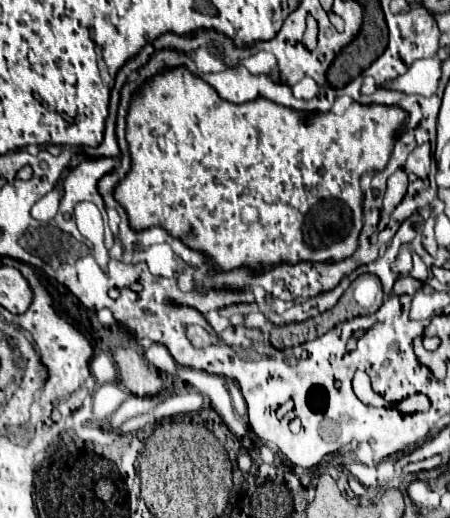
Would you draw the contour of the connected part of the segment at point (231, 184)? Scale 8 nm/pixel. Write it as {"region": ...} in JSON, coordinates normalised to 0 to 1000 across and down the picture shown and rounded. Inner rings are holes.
{"region":[[[384,133],[384,137],[371,137],[371,141],[362,141],[362,145],[344,145],[344,149],[336,153],[336,160],[327,160],[327,164],[313,172],[313,180],[300,183],[296,195],[291,195],[287,222],[282,222],[282,276],[287,276],[291,307],[296,307],[296,311],[291,311],[291,330],[287,330],[287,338],[282,338],[282,342],[260,357],[260,365],[256,365],[256,384],[282,403],[287,423],[296,427],[300,446],[313,446],[313,442],[340,438],[340,434],[358,434],[358,438],[367,438],[384,458],[398,458],[411,473],[420,473],[420,477],[429,477],[429,481],[438,481],[438,485],[460,488],[460,492],[469,496],[478,519],[491,519],[491,523],[509,523],[509,519],[536,515],[536,512],[549,512],[549,515],[558,515],[562,523],[576,523],[580,515],[602,515],[602,512],[629,508],[629,504],[642,504],[642,508],[664,508],[664,504],[758,504],[758,500],[784,492],[784,485],[789,485],[784,477],[793,477],[793,458],[798,458],[798,446],[802,446],[802,438],[807,438],[807,407],[802,407],[807,369],[802,369],[802,361],[798,361],[798,346],[802,346],[807,334],[833,334],[833,330],[847,330],[847,326],[860,319],[864,299],[869,299],[869,288],[873,288],[878,261],[882,261],[887,249],[900,241],[900,222],[904,222],[904,218],[900,218],[896,210],[887,210],[887,207],[856,207],[856,203],[816,203],[816,207],[807,207],[807,203],[798,203],[798,199],[780,199],[780,207],[776,207],[758,226],[749,226],[749,222],[740,222],[740,218],[700,218],[700,222],[682,222],[682,230],[678,230],[678,237],[673,237],[664,214],[624,207],[624,203],[616,203],[616,199],[607,199],[607,195],[593,195],[593,191],[571,191],[571,195],[553,195],[553,199],[540,199],[540,203],[518,203],[518,199],[509,199],[509,195],[496,195],[496,191],[473,176],[473,168],[460,168],[456,156],[447,156],[442,149],[424,145],[416,133]],[[549,396],[558,396],[558,400],[567,400],[567,403],[576,407],[576,427],[571,427],[571,431],[544,431],[544,427],[536,423],[536,407],[540,407],[540,400],[549,400]]]}

